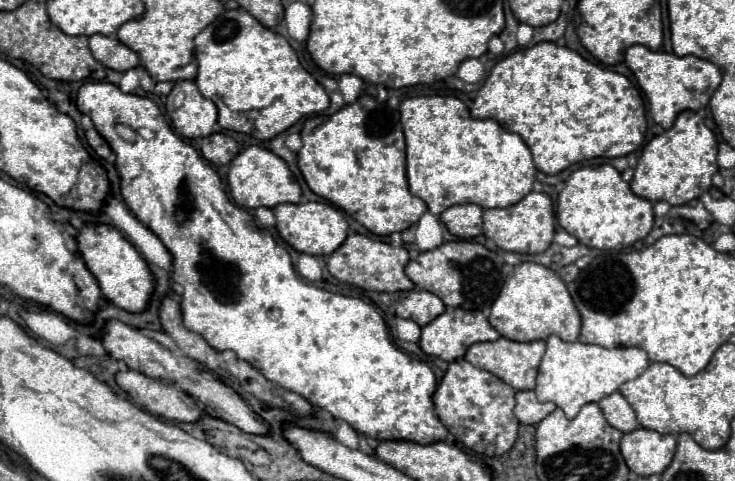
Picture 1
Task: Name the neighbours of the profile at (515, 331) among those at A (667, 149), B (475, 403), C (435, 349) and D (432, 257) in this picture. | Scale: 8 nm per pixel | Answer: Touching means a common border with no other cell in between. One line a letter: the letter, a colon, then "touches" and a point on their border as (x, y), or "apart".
A: apart
B: apart
C: touches (492, 325)
D: touches (499, 291)

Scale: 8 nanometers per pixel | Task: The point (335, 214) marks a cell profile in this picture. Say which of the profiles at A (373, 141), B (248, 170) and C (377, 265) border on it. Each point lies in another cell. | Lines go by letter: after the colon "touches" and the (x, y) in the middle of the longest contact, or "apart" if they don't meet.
A: touches (337, 207)
B: touches (287, 202)
C: touches (339, 246)

